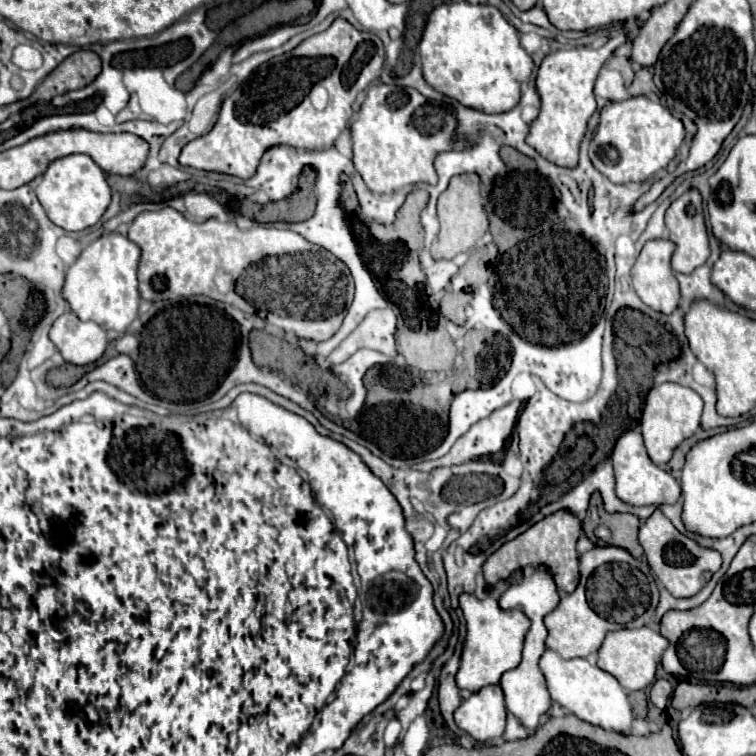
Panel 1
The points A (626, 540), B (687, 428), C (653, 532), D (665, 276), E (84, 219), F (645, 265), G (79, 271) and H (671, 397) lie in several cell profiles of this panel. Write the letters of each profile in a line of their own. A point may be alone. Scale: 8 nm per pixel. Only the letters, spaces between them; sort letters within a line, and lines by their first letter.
A
B H
C
D F
E
G

